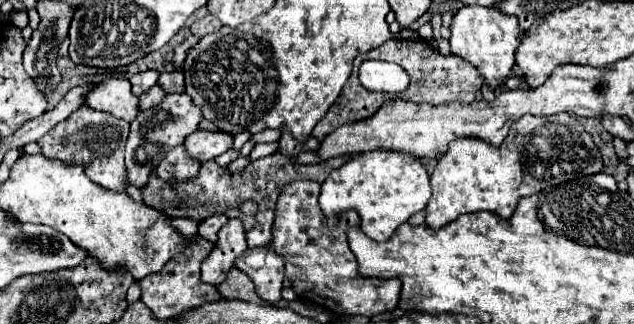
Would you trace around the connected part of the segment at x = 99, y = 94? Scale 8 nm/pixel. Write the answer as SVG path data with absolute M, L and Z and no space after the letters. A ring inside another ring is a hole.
M109 78L99 82L85 96L85 104L93 110L109 112L127 122L133 122L139 112L137 96L131 94L131 84L127 78Z

